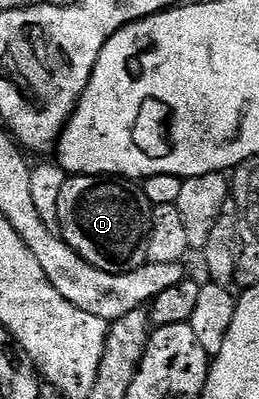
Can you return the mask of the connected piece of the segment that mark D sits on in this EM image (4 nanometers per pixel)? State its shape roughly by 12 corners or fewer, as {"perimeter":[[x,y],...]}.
{"perimeter":[[69,175],[60,238],[103,273],[148,260],[153,208],[134,180]]}

